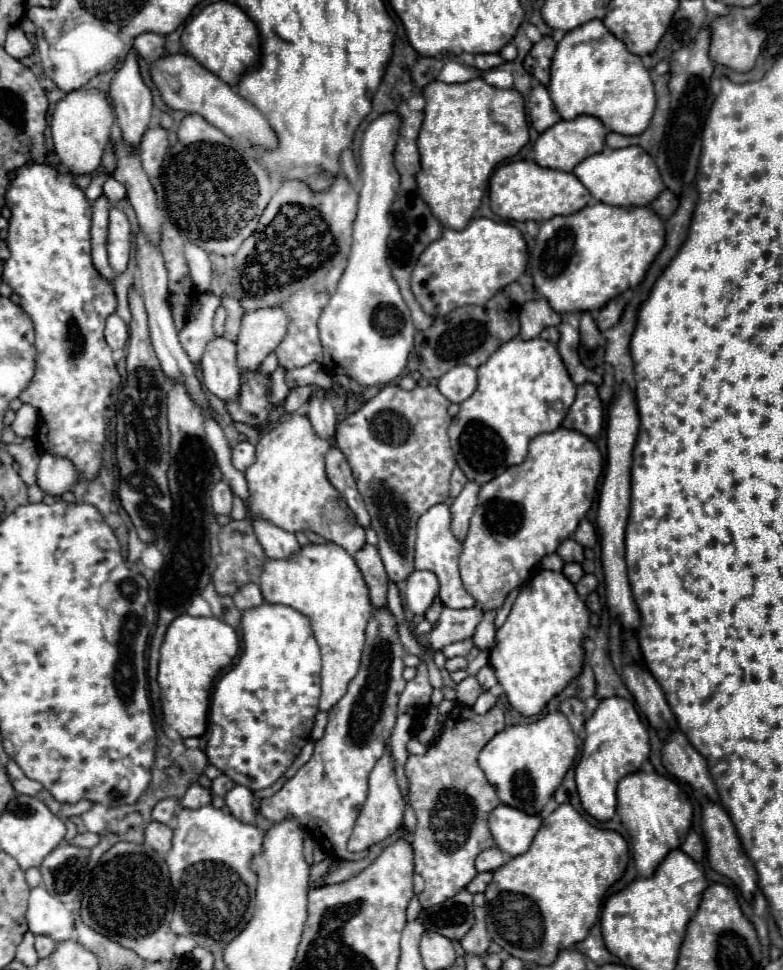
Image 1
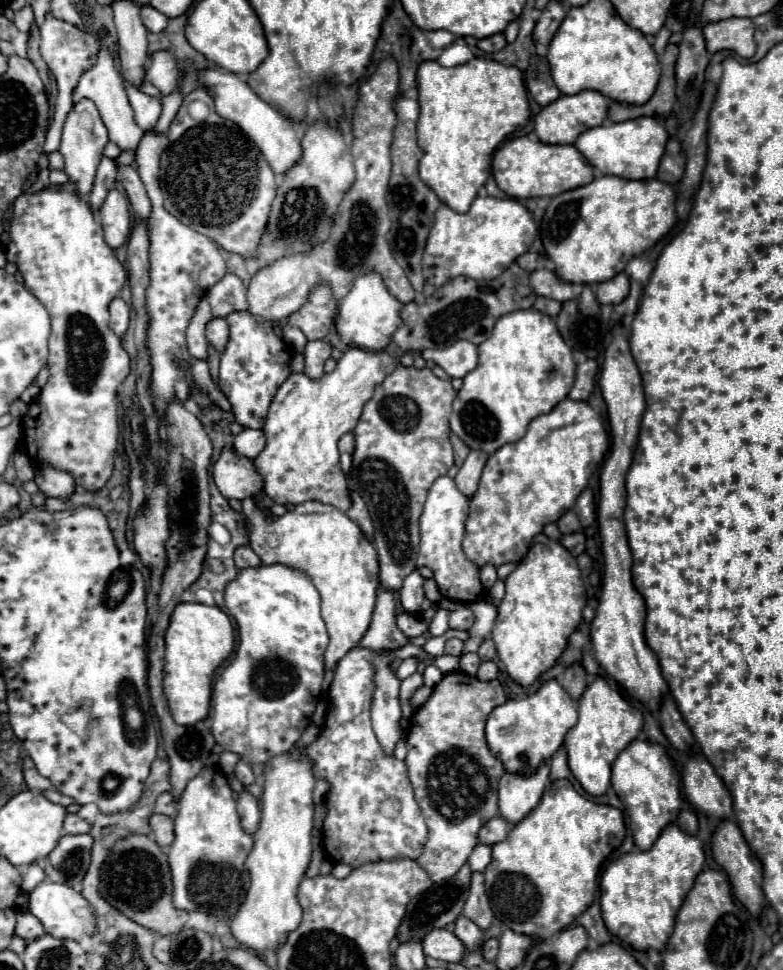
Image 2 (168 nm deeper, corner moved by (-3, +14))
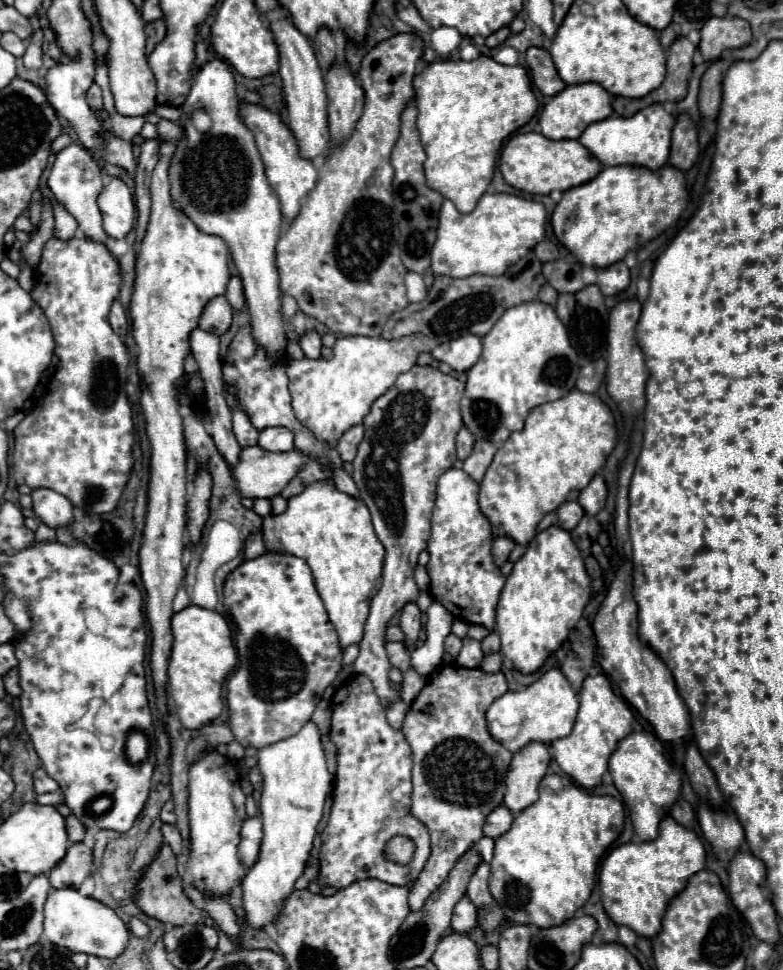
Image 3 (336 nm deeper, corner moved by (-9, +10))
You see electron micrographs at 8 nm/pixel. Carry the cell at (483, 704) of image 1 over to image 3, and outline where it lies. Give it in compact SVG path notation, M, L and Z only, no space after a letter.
M488 653L480 665L480 669L486 673L496 673L496 671L500 671L500 667L502 667L502 655L500 653Z

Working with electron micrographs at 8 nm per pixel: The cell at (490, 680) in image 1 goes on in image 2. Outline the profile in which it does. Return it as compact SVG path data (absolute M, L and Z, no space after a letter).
M490 637L482 641L482 645L480 645L480 649L478 649L478 657L480 657L482 661L492 661L492 659L496 659L496 647L494 647L494 641L492 641Z

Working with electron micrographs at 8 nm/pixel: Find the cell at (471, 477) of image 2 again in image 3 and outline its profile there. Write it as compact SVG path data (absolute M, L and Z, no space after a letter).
M476 441L474 443L474 449L470 453L470 457L464 461L464 471L476 479L476 481L482 481L488 465L492 463L492 457L496 453L496 447L492 441Z

